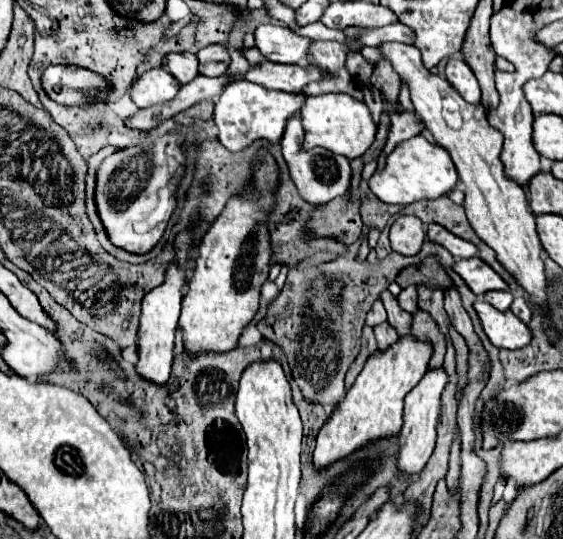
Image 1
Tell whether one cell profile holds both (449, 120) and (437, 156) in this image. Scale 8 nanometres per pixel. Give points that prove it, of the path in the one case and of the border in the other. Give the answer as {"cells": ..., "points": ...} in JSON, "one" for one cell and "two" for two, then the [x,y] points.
{"cells":"two","points":[[436,144],[441,145],[441,147],[444,147],[449,152],[449,155],[453,160],[454,166],[456,167],[459,180]]}

